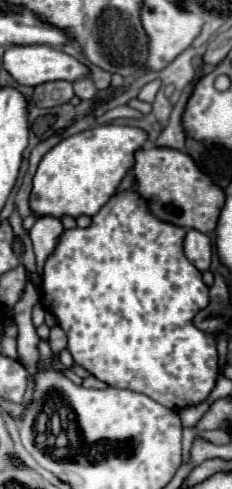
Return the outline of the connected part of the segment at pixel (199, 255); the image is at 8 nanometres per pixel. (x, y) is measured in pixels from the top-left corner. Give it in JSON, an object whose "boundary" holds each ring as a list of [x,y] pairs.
{"boundary":[[[189,229],[183,241],[183,251],[185,257],[199,269],[199,271],[207,271],[211,265],[211,241],[205,233]]]}

